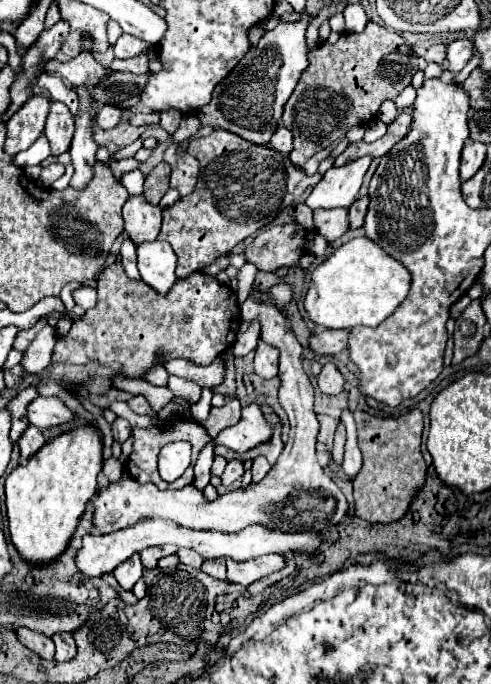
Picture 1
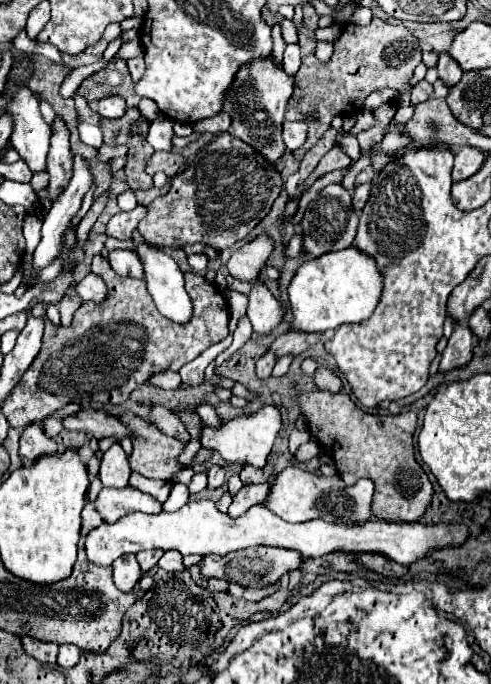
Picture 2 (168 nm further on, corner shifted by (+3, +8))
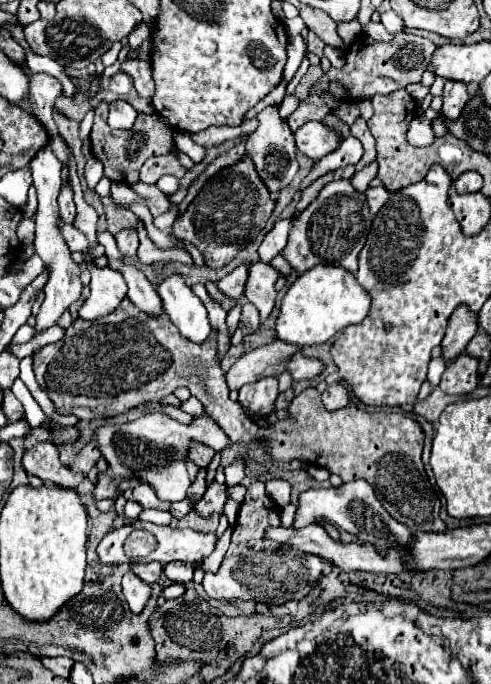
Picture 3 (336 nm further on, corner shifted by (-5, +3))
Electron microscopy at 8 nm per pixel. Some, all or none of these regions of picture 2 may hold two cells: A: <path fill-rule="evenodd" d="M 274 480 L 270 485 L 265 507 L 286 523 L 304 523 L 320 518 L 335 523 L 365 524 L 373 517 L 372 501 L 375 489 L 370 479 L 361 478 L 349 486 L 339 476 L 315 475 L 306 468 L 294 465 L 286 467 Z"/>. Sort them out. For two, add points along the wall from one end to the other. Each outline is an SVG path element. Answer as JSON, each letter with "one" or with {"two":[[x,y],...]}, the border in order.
{"A":"one"}

